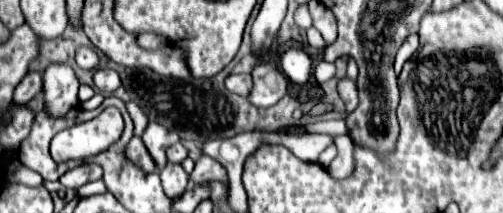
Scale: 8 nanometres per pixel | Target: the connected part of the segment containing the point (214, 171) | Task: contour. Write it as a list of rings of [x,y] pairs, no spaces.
[[[202,154],[196,160],[196,168],[190,174],[190,180],[192,182],[214,182],[214,180],[218,180],[218,182],[228,186],[228,174],[226,174],[224,166],[218,160],[214,160],[214,158],[206,156],[206,154]]]

